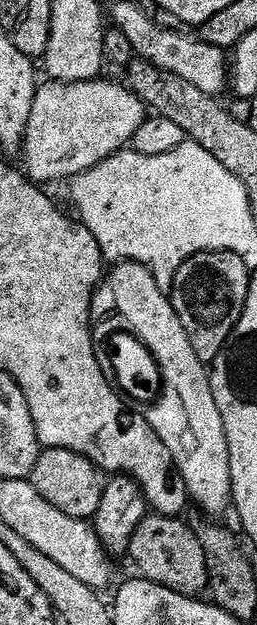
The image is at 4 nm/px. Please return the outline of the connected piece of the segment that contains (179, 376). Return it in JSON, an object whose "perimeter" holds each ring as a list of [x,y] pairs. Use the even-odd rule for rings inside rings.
{"perimeter":[[[122,261],[112,270],[102,278],[93,295],[92,318],[100,321],[107,313],[119,312],[124,319],[129,319],[129,327],[137,327],[141,339],[157,351],[157,359],[161,359],[161,367],[165,367],[165,379],[169,379],[169,391],[165,391],[165,399],[161,399],[161,407],[153,411],[149,424],[171,453],[190,500],[198,503],[206,516],[220,516],[217,515],[220,511],[230,510],[233,497],[231,457],[223,417],[219,417],[219,405],[215,405],[213,387],[209,384],[210,372],[206,364],[195,357],[183,321],[179,321],[170,296],[157,284],[149,268]]]}

